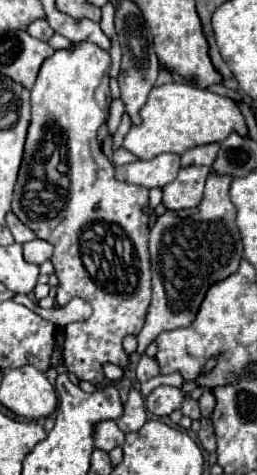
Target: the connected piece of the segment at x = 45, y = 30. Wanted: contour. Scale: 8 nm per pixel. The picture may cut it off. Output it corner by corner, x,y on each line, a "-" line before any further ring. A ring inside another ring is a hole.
43,18
33,20
33,22
29,24
27,32
29,32
33,38
39,38
39,40
43,40
43,42
47,42
47,40
53,36
51,26
49,26
49,24
47,24
47,20
43,20

